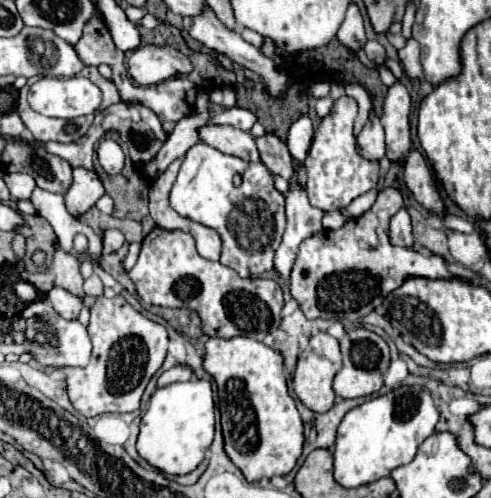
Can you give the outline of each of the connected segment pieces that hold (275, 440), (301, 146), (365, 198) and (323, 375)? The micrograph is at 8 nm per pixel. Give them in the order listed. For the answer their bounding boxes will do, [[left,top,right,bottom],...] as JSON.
[[203,336,305,482],[287,116,313,188],[343,190,377,218],[293,332,343,412]]

